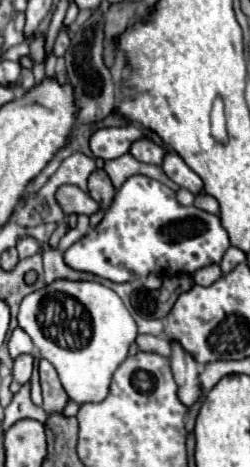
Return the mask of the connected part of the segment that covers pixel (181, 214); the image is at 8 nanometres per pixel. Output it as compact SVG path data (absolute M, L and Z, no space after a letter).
M131 176L117 190L101 224L65 252L65 262L75 270L91 272L111 282L129 282L149 272L157 276L195 274L203 266L219 264L229 246L229 236L217 214L181 206L175 200L175 192L165 184L147 176Z

